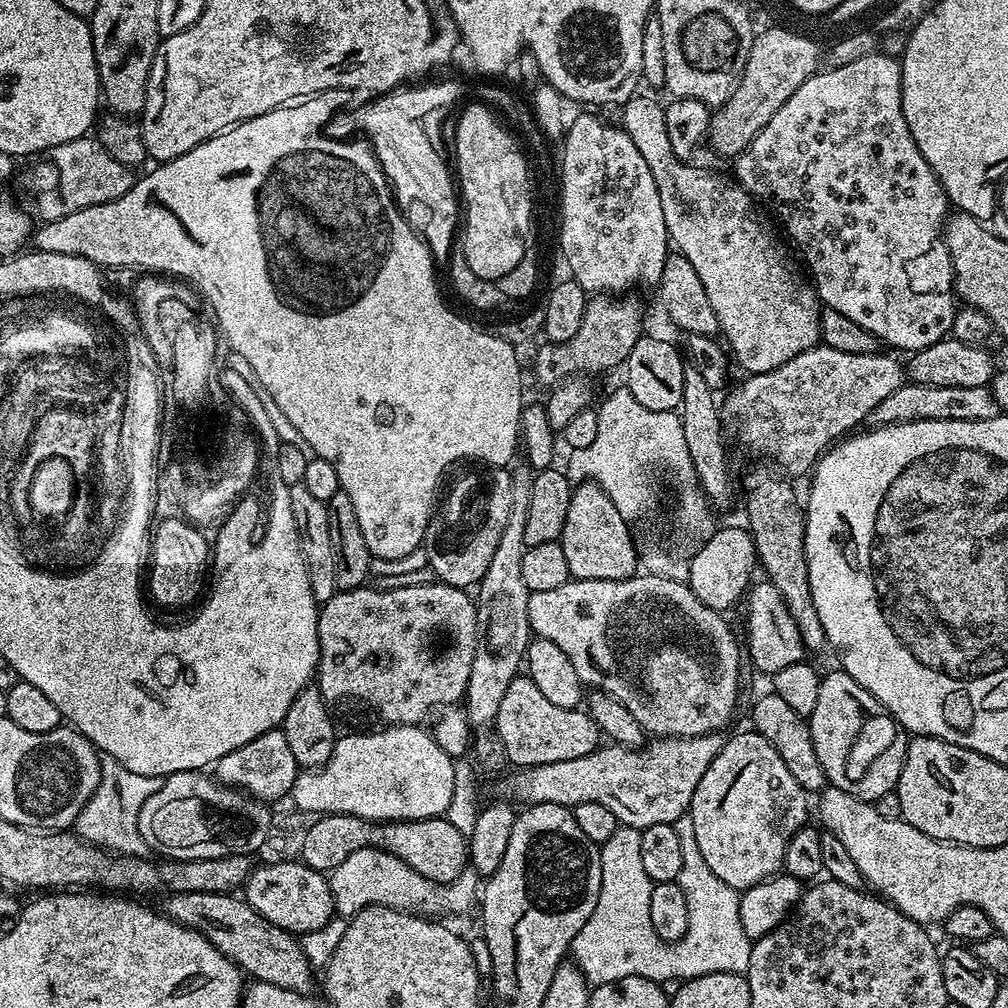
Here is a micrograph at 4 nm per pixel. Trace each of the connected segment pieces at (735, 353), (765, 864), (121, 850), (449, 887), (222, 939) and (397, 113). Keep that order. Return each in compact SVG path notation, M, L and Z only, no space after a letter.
M637 94L630 97L619 112L619 123L624 133L630 138L630 142L634 142L634 147L638 154L642 154L646 166L650 166L650 174L654 174L658 198L662 198L662 218L666 218L668 239L675 251L682 253L690 266L694 266L698 278L702 278L702 286L706 286L706 298L710 298L710 306L714 306L714 314L720 323L723 339L730 349L731 359L735 363L737 360L745 368L745 373L769 372L790 362L790 358L817 347L821 343L822 301L801 265L796 265L790 257L784 256L779 238L768 232L758 213L752 212L753 197L729 177L728 181L722 173L711 172L708 168L695 168L695 163L676 157L674 150L670 150L670 138L666 135L666 114L661 101Z
M755 730L740 732L737 736L728 736L718 758L710 762L698 790L694 790L690 813L694 822L695 841L714 874L732 888L743 890L763 880L769 880L784 867L784 855L790 838L798 829L809 823L810 796L802 786L798 786L786 770L786 762Z
M101 755L100 781L92 797L82 806L74 825L75 835L89 844L96 845L118 856L144 856L146 845L138 830L138 814L162 783L159 776L134 774L134 770L126 770L114 758Z
M381 848L354 850L341 865L333 869L328 876L328 885L334 898L336 912L341 917L351 918L363 908L386 906L400 912L419 914L425 918L448 918L451 912L464 912L478 900L478 877L472 870L464 871L452 884L439 884L424 878Z
M174 892L163 897L162 911L171 920L203 932L226 958L235 960L240 971L253 981L273 984L282 990L311 993L314 966L306 958L304 945L293 933L266 922L247 900L227 892Z
M436 80L433 84L420 82L415 86L404 86L399 90L393 90L380 95L369 104L364 104L356 112L356 124L365 132L367 143L373 152L376 153L376 161L380 163L380 169L388 177L388 183L392 190L392 195L396 201L397 208L407 220L408 225L415 230L428 246L428 251L432 253L437 261L447 261L451 256L454 245L458 240L458 217L462 208L458 203L458 188L454 183L453 173L444 165L444 160L440 157L440 152L436 149L436 144L424 133L424 128L420 123L424 116L431 114L435 108L448 108L456 100L456 91L460 84L456 80Z

